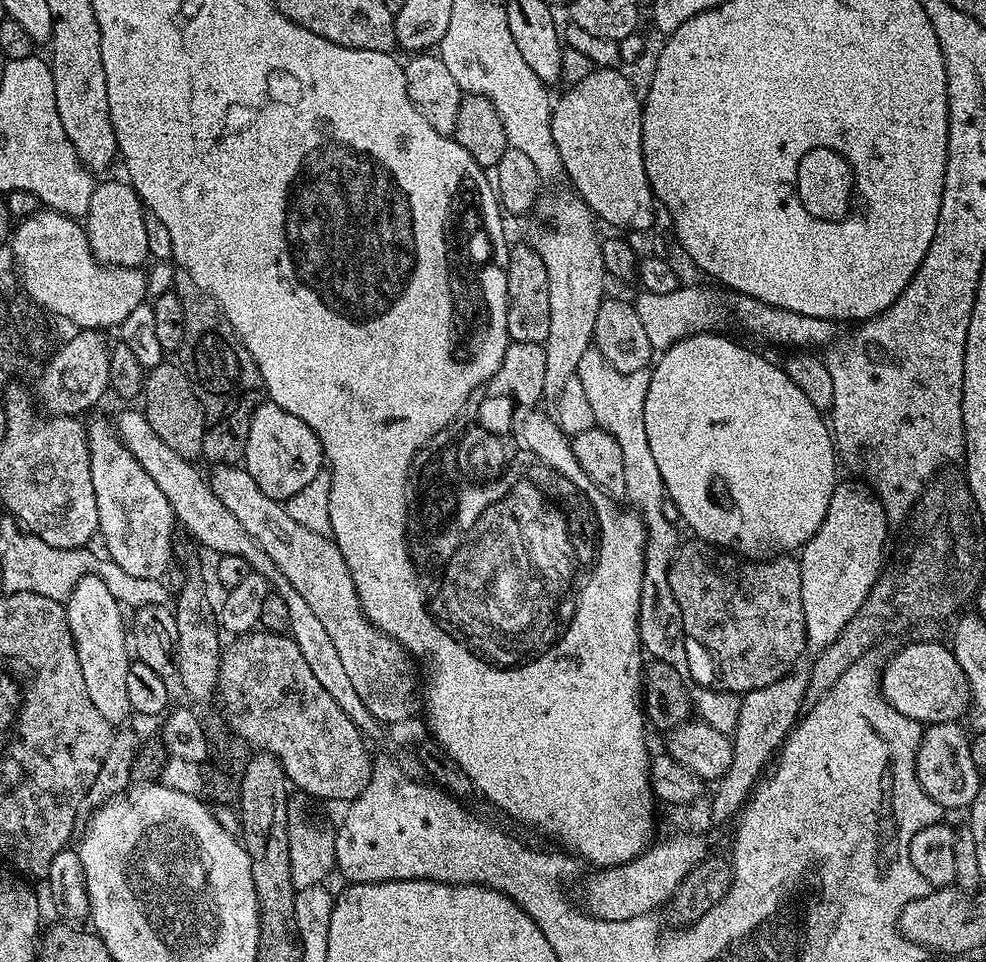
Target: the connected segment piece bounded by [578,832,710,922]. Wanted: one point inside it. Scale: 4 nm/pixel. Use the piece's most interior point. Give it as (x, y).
(645, 882)

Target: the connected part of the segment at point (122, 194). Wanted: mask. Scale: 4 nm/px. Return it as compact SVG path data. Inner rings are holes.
M120 180L97 183L90 198L86 229L90 250L102 264L114 267L139 268L149 259L146 246L146 209L132 185Z

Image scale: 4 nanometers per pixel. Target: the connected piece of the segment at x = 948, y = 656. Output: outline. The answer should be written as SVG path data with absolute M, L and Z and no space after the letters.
M947 643L944 644L908 644L905 648L900 648L892 657L888 660L888 665L883 665L881 674L880 674L880 691L885 700L887 700L890 707L894 710L898 710L898 714L906 714L906 718L911 720L920 721L921 725L927 726L929 724L941 724L943 720L955 721L957 719L956 715L963 713L965 709L969 707L970 697L968 694L968 683L966 678L962 674L962 670L958 666L958 662L954 658L951 647Z

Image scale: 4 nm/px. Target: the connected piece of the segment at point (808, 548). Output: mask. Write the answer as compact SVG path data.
M863 481L837 483L822 526L800 550L800 589L807 649L824 649L865 601L884 566L884 544L890 521L884 507Z

